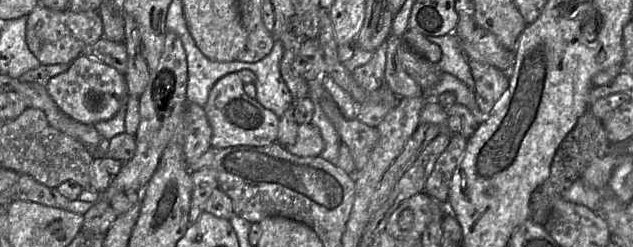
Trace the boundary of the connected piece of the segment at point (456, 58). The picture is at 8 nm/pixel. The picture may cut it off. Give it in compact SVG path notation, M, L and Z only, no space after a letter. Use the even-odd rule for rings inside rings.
M450 33L442 36L428 35L427 39L438 45L441 50L441 58L437 62L439 68L444 73L451 74L464 82L469 89L474 90L474 79L468 59L458 38Z

